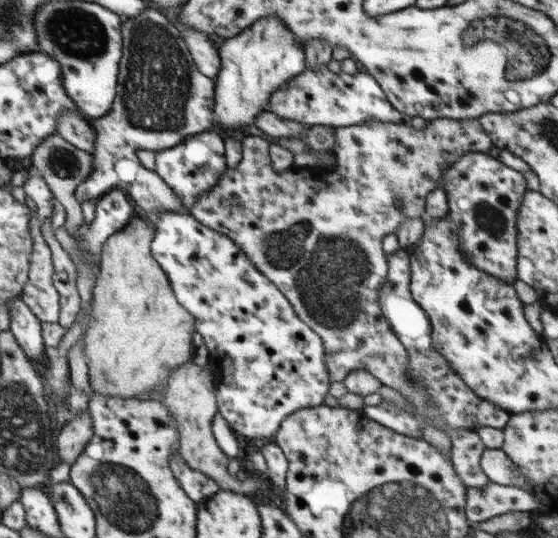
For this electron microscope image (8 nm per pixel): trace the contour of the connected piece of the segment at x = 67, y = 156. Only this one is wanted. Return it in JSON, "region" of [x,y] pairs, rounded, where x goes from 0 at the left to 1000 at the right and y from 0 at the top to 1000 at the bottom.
{"region":[[[91,249],[84,257],[77,257],[77,264],[59,279],[57,307],[63,310],[70,325],[77,327],[86,349],[93,355],[93,362],[102,374],[113,381],[118,392],[118,413],[115,414],[124,437],[134,433],[151,433],[145,428],[151,414],[151,398],[147,385],[136,372],[133,362],[138,344],[158,333],[159,322],[167,316],[167,290],[163,284],[138,277],[138,273],[120,266],[106,249]]]}

